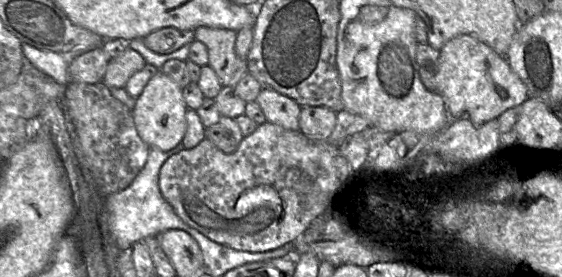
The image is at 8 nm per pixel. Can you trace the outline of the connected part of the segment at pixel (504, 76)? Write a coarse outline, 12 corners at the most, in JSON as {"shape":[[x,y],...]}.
{"shape":[[471,35],[440,49],[450,120],[497,119],[529,97],[505,56]]}

